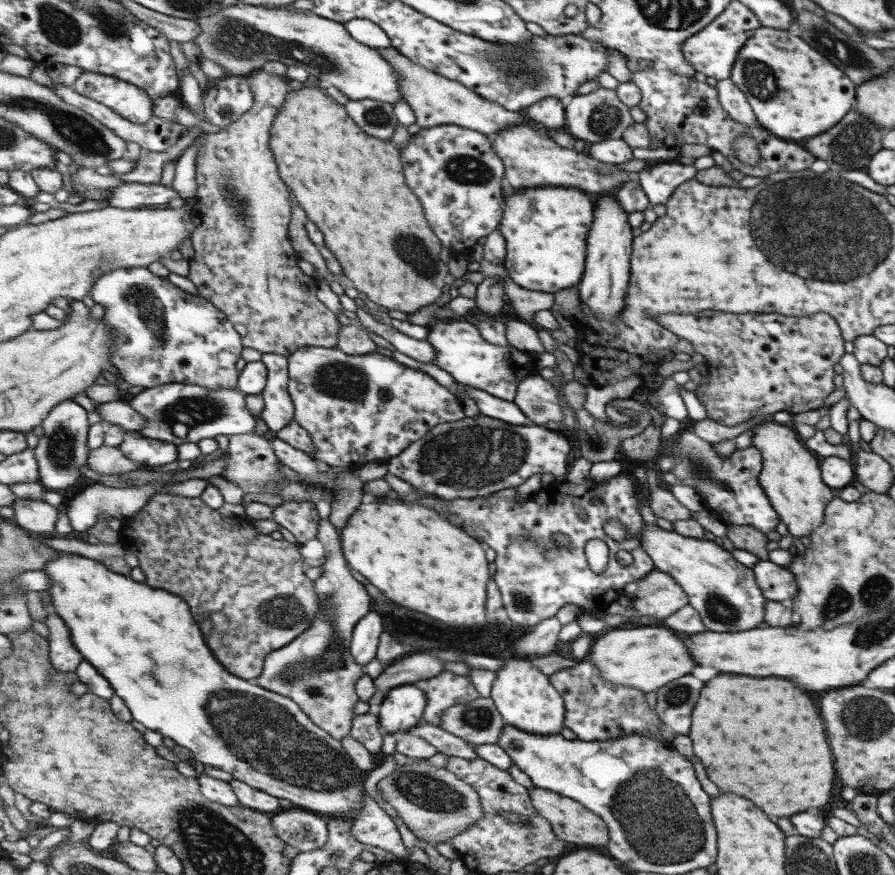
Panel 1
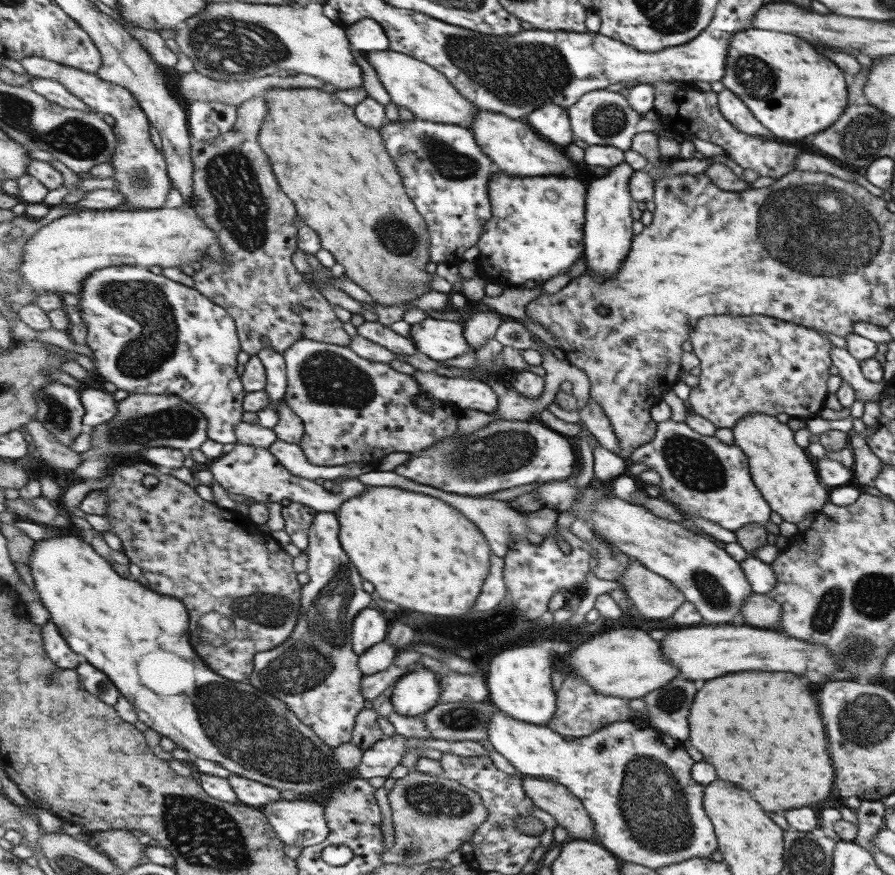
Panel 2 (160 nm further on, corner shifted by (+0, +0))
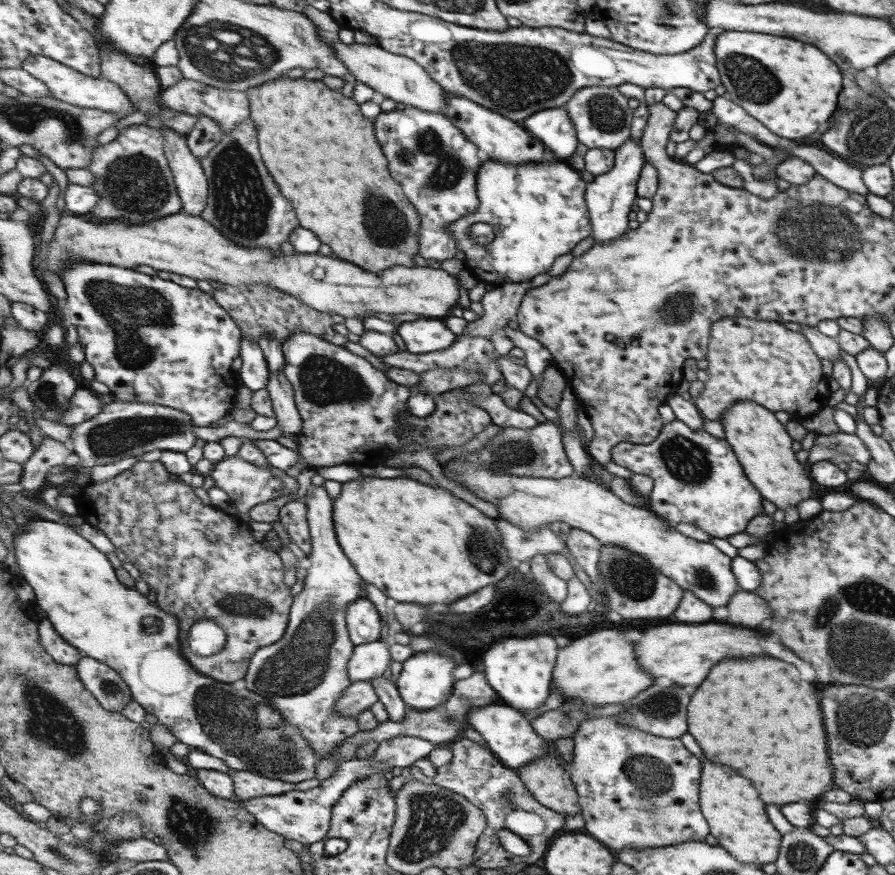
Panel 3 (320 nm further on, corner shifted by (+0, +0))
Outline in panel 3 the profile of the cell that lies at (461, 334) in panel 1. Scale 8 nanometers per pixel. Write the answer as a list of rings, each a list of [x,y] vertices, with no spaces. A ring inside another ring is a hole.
[[[418,318],[416,321],[405,322],[399,328],[399,334],[407,342],[406,348],[413,354],[448,349],[459,337],[447,328],[445,322],[435,318]]]

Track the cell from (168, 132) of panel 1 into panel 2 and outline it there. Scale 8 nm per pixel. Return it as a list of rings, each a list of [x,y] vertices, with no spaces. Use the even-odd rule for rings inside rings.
[[[33,77],[29,82],[29,87],[35,92],[42,94],[47,100],[65,108],[95,113],[95,108],[89,107],[89,105],[81,101],[79,96],[75,96],[69,88],[56,80]]]

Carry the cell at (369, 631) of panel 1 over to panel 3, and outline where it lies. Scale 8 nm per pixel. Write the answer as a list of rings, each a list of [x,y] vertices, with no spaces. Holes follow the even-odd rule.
[[[359,598],[348,610],[348,630],[353,644],[369,644],[387,636],[387,630],[381,626],[381,614],[375,604],[365,598]]]

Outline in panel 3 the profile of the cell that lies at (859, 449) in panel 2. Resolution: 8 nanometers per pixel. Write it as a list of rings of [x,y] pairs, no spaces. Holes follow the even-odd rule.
[[[837,431],[830,435],[815,432],[813,444],[808,450],[805,467],[819,461],[827,461],[829,458],[838,457],[839,454],[847,454],[860,465],[867,464],[870,454],[865,445],[857,438],[857,435]]]

